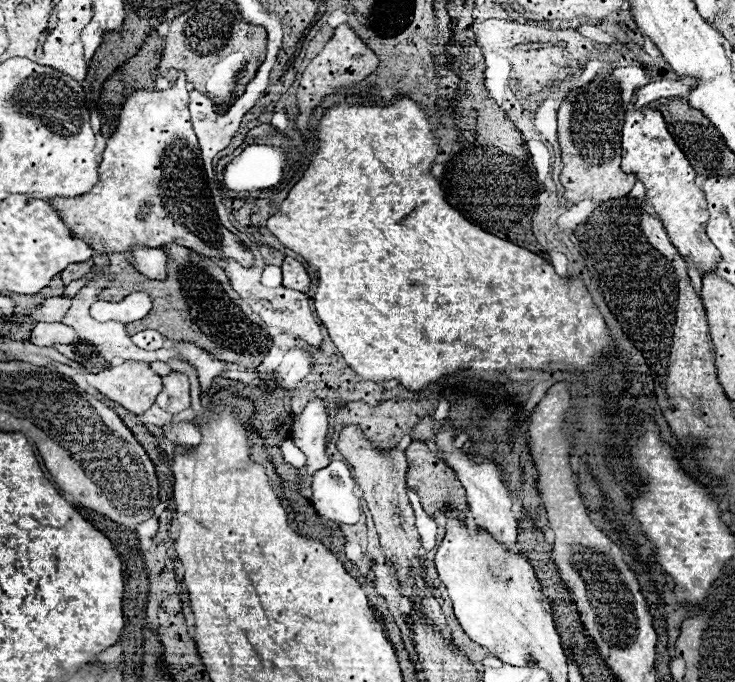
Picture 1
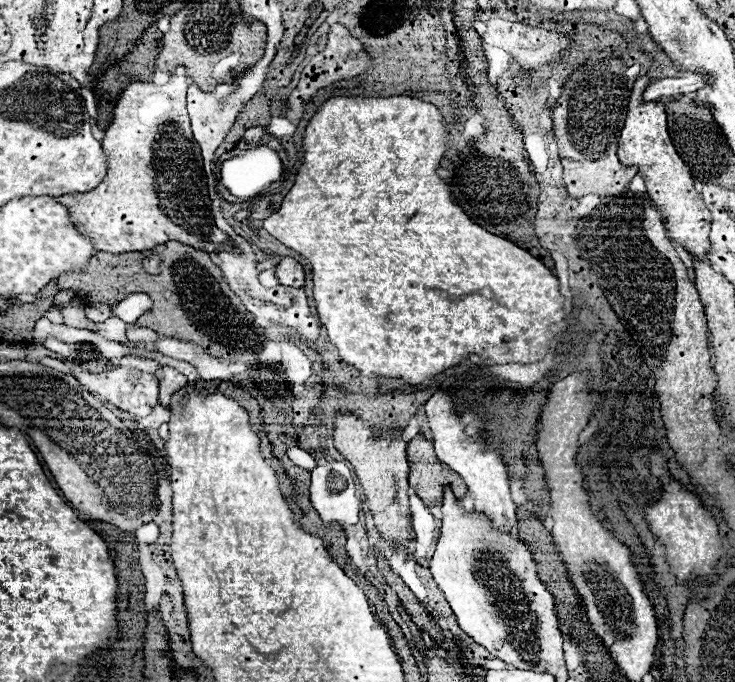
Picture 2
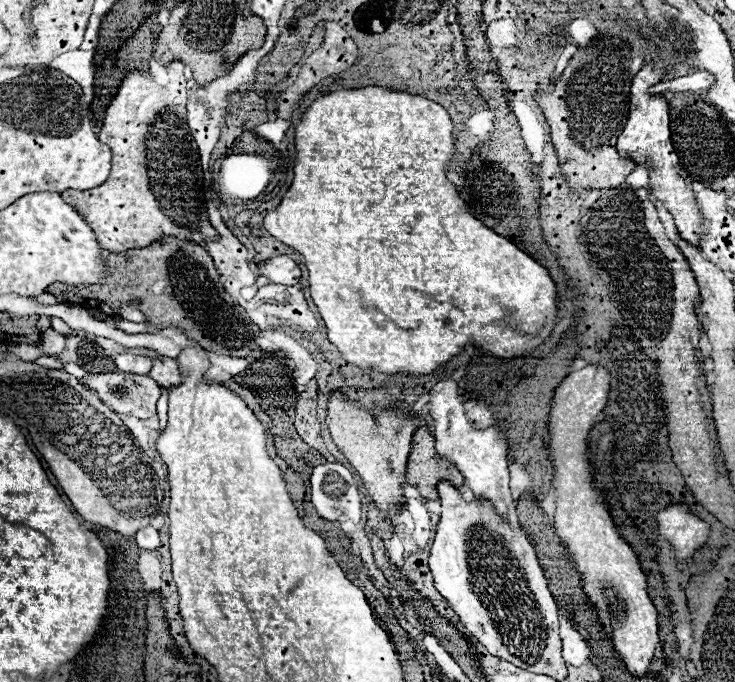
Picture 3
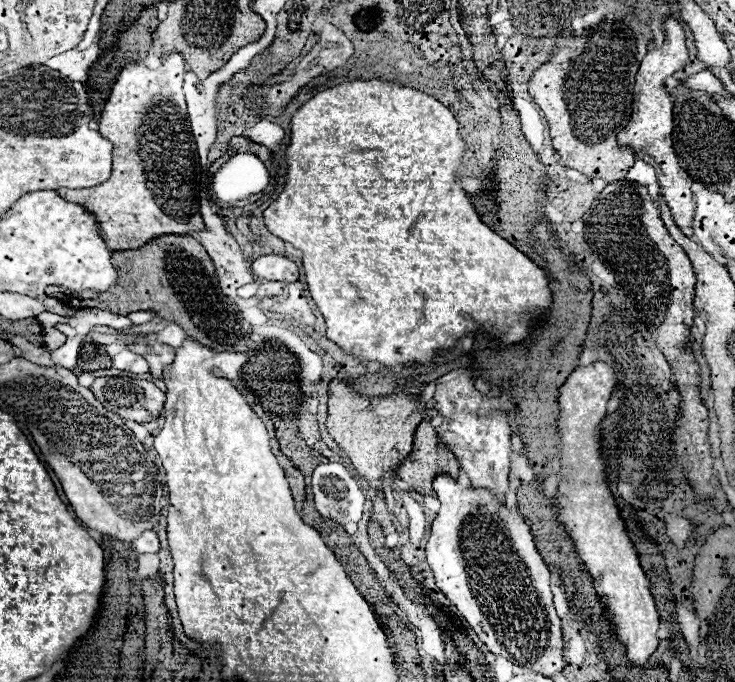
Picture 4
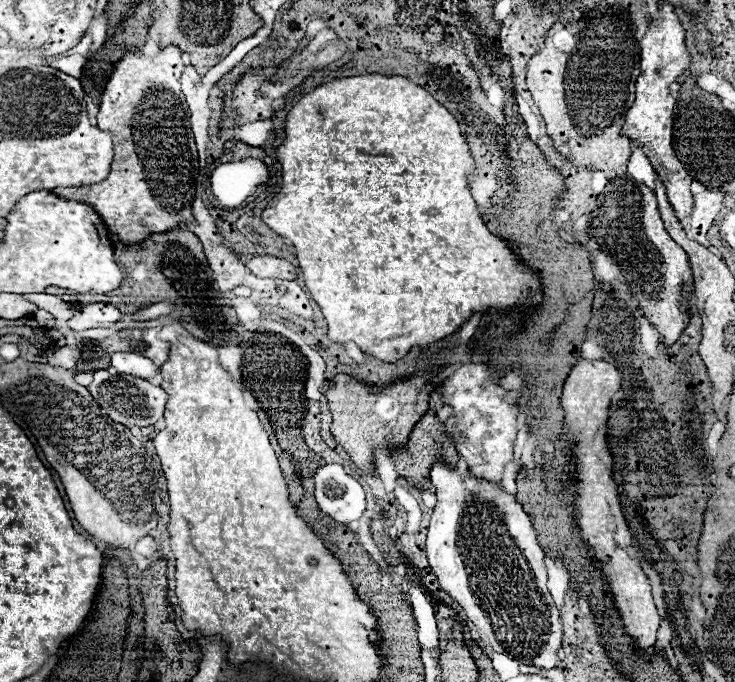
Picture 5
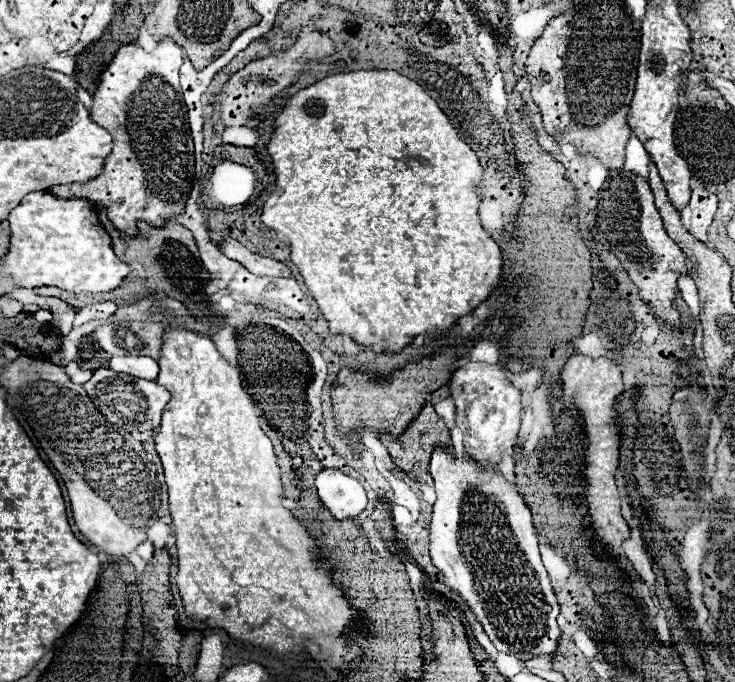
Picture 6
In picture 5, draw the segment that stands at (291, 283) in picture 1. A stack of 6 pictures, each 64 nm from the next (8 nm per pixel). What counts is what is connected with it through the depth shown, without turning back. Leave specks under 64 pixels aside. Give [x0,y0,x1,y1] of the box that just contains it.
[238,254,296,280]

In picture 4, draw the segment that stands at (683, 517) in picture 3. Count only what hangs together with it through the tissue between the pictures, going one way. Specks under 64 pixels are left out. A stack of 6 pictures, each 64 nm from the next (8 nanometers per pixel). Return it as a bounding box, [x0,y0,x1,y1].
[666,516,692,548]

